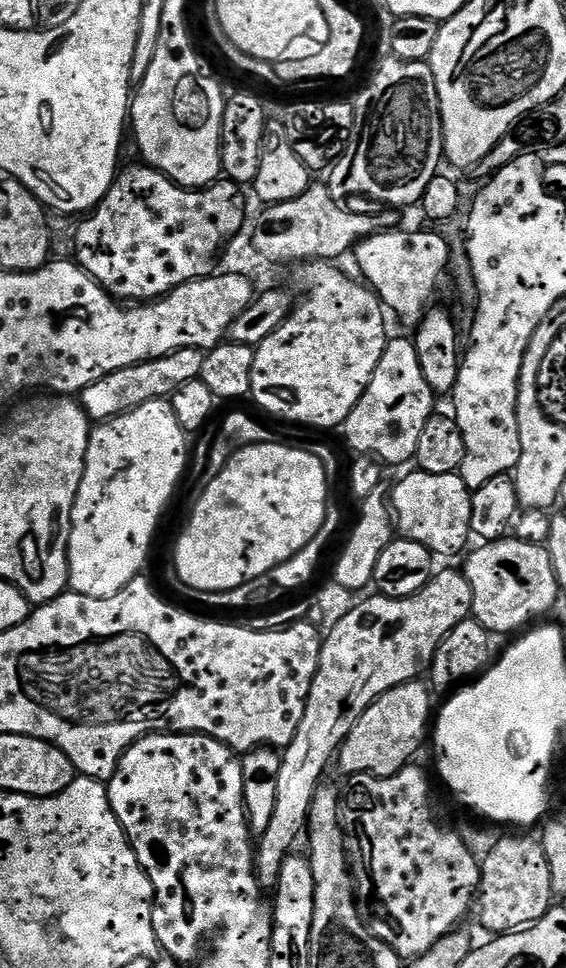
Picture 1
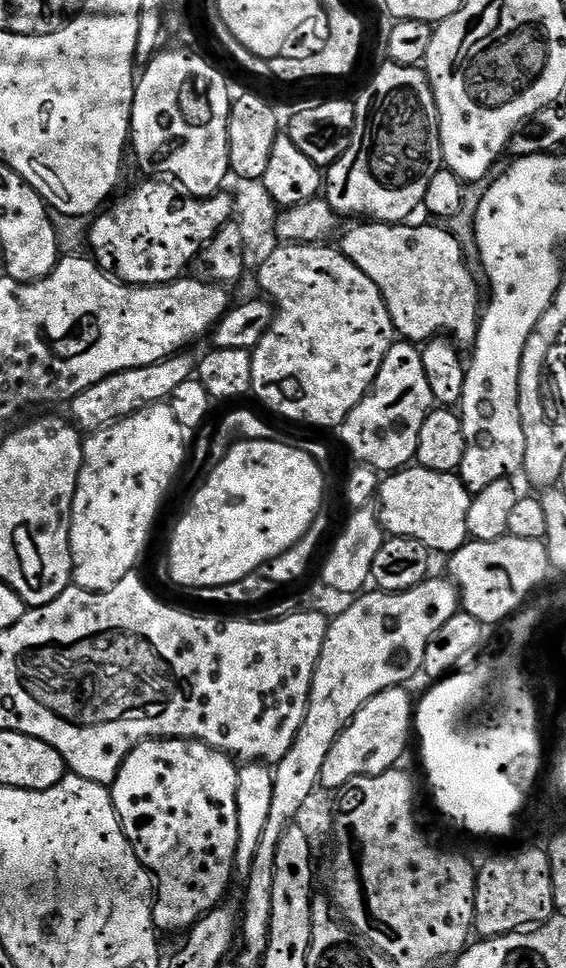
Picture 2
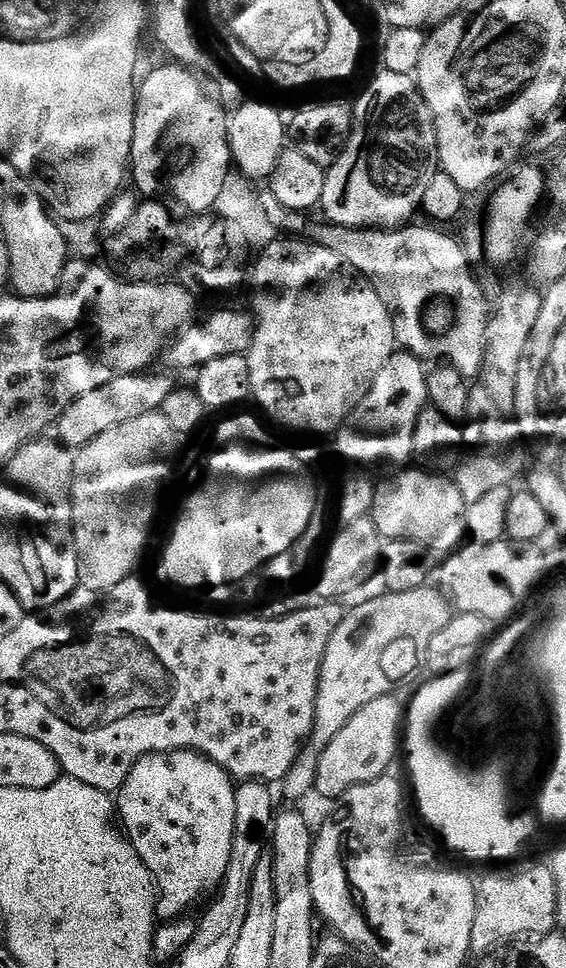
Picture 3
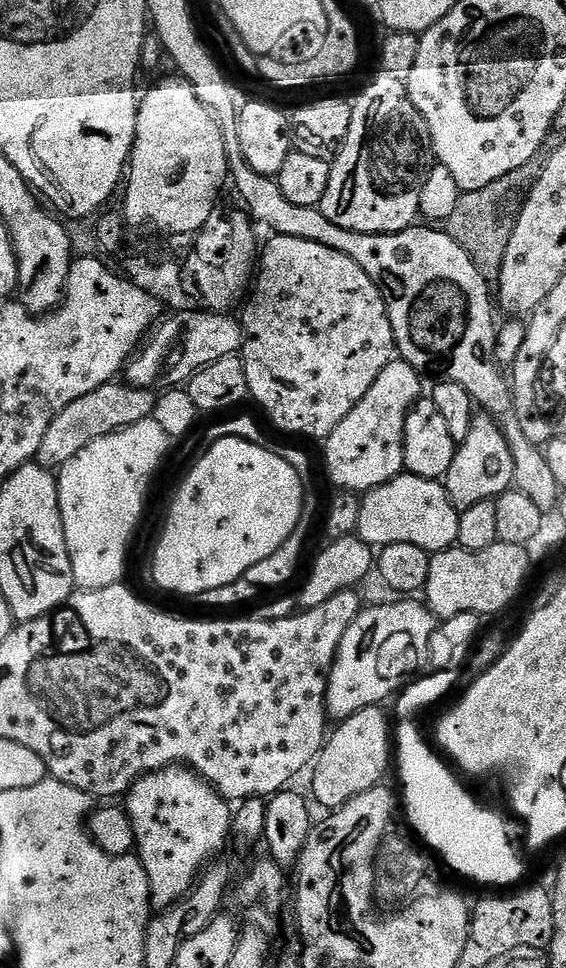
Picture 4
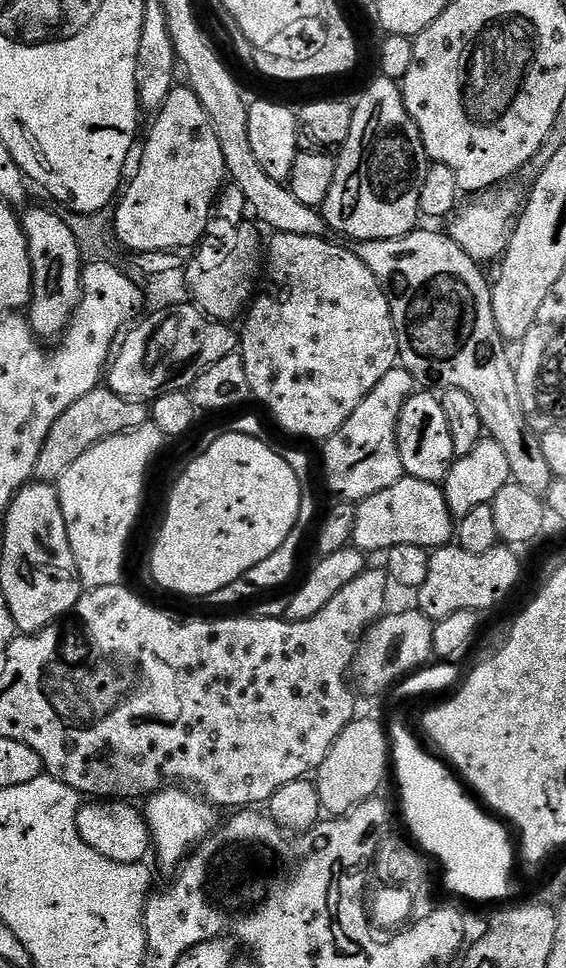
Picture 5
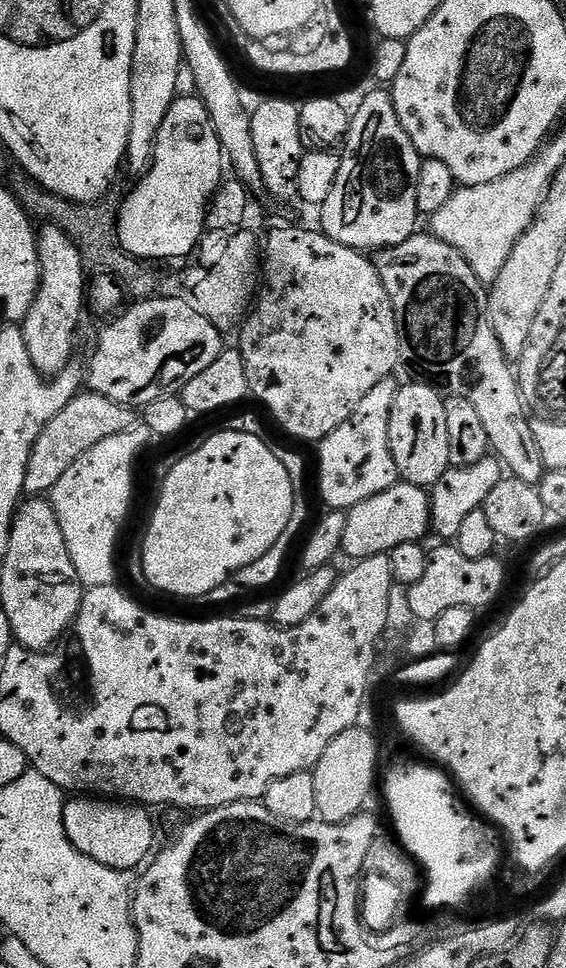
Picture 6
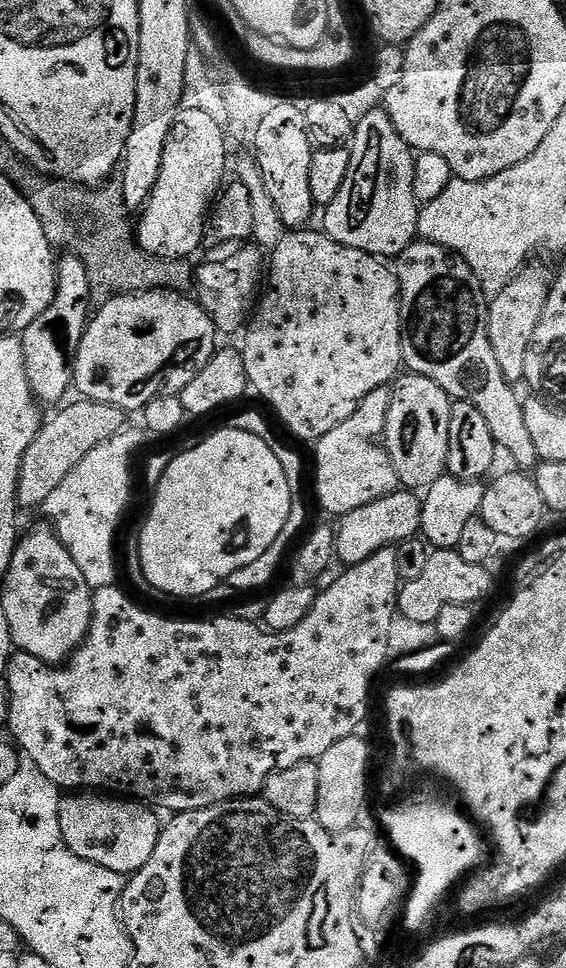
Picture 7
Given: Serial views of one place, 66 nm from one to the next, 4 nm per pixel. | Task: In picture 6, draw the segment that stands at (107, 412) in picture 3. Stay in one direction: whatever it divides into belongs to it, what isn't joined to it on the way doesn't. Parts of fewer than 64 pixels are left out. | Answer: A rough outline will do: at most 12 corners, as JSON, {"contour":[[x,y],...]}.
{"contour":[[91,390],[46,422],[34,442],[25,493],[58,478],[137,413]]}

